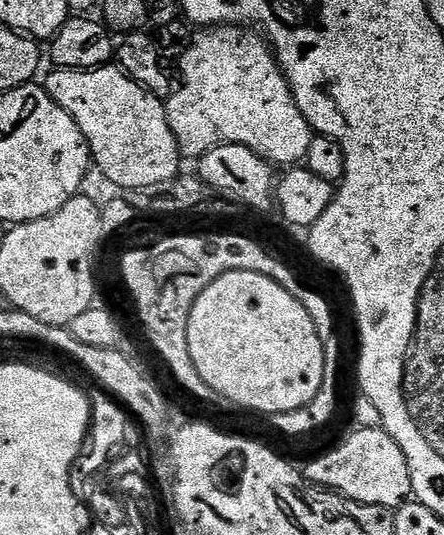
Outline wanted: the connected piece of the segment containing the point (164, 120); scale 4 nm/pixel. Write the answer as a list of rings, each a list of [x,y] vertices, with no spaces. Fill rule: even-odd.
[[[118,66],[94,67],[88,71],[55,69],[45,89],[81,129],[91,150],[94,166],[124,192],[146,191],[170,185],[181,174],[177,137],[169,125],[164,100],[146,91]]]

